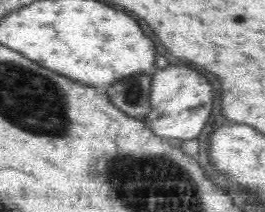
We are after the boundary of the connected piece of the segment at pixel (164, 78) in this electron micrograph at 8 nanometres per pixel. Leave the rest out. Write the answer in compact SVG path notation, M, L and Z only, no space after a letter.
M167 66L161 68L157 74L152 74L149 98L152 109L141 118L146 122L146 127L157 136L184 141L197 138L205 128L215 95L213 86L203 74L187 66Z

